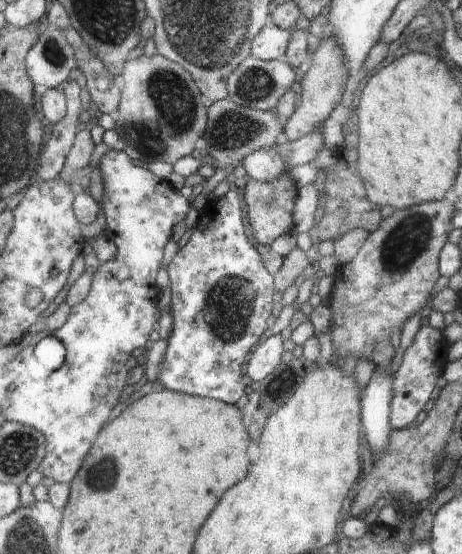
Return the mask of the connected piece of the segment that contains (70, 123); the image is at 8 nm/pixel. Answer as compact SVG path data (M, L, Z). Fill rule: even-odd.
M67 79L60 87L66 103L66 117L53 124L53 131L49 141L45 145L44 155L41 155L41 170L38 171L38 178L43 181L56 180L61 176L67 162L69 151L76 142L76 135L81 128L80 114L81 107L81 87L72 79Z

